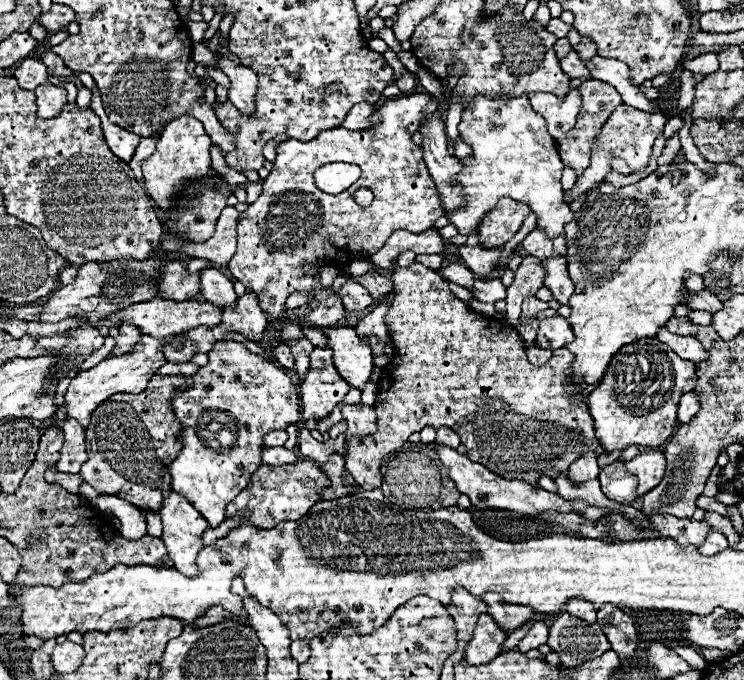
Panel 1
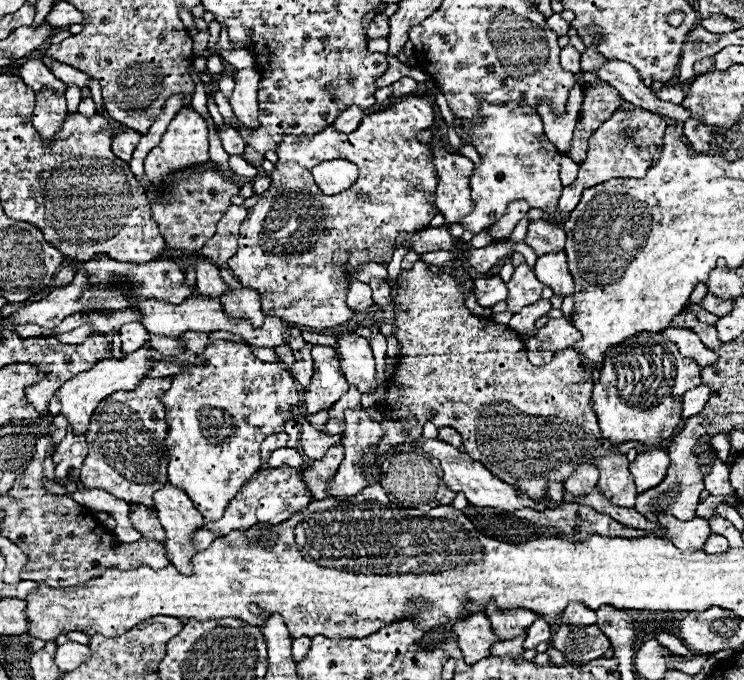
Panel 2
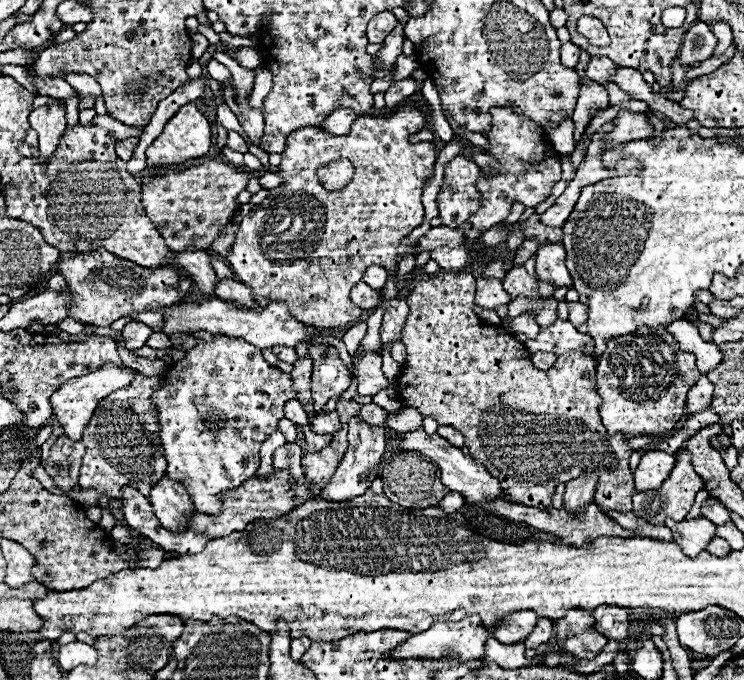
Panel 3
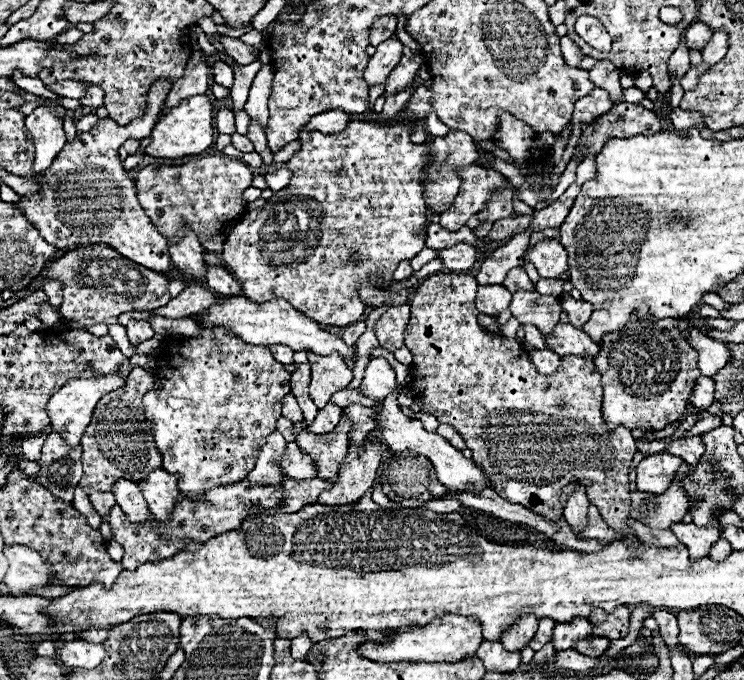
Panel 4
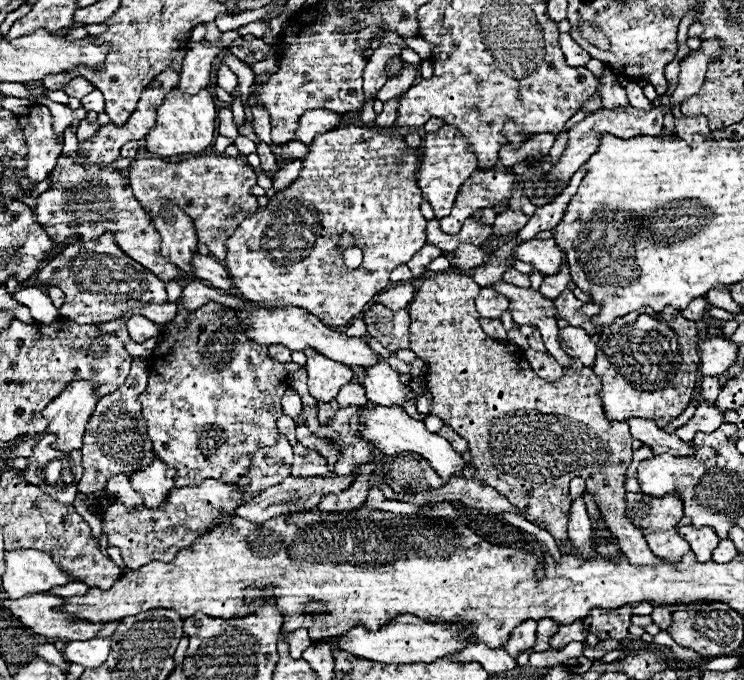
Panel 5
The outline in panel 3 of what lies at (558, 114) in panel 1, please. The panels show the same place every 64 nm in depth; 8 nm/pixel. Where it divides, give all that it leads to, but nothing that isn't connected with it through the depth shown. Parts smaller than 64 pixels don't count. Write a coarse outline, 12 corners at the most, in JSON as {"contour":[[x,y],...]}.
{"contour":[[574,120],[548,128],[548,142],[558,154],[574,150]]}

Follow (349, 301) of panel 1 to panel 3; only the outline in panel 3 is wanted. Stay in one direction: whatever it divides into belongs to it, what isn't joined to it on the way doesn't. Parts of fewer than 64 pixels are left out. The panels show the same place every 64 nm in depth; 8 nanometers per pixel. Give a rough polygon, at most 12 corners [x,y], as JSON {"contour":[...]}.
{"contour":[[360,282],[352,288],[350,298],[362,310],[376,308],[380,294]]}

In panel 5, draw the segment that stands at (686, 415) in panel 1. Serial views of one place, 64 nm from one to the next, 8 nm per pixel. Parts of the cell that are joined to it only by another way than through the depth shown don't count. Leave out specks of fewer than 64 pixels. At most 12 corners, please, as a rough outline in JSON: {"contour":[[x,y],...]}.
{"contour":[[702,376],[698,400],[714,402],[720,394],[720,380]]}

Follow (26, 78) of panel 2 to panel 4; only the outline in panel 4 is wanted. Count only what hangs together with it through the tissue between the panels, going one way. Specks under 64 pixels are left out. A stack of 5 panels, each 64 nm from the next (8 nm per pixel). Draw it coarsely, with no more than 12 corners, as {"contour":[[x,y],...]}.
{"contour":[[74,80],[46,86],[62,98],[84,96],[84,86]]}

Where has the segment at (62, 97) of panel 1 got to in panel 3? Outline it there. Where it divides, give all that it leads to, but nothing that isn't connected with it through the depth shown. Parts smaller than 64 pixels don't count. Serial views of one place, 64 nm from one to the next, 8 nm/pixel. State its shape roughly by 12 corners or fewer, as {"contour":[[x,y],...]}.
{"contour":[[64,104],[34,108],[30,126],[40,138],[42,162],[66,128]]}

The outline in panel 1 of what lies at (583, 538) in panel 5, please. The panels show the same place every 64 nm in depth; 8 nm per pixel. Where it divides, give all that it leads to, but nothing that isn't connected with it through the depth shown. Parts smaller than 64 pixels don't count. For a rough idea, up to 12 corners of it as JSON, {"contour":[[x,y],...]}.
{"contour":[[588,450],[570,466],[574,482],[598,478],[596,452]]}

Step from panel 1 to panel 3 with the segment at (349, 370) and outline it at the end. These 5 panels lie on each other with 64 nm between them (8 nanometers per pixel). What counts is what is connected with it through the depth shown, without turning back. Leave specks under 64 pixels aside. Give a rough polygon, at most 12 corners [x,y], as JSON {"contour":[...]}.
{"contour":[[374,352],[350,354],[348,370],[358,394],[374,396],[388,386],[382,358]]}

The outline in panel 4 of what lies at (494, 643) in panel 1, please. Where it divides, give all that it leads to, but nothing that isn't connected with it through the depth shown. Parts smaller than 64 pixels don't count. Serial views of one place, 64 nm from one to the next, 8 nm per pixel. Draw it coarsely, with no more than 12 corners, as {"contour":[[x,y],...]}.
{"contour":[[444,616],[362,644],[376,662],[458,662],[484,642],[474,616]]}

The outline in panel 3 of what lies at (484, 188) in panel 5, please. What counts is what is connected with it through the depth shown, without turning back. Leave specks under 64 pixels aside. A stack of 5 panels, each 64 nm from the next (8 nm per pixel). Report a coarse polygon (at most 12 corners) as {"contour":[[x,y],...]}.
{"contour":[[466,156],[444,166],[436,196],[456,228],[480,208],[480,168]]}

